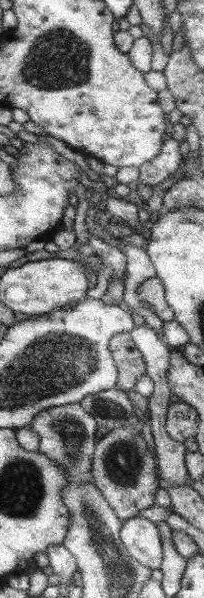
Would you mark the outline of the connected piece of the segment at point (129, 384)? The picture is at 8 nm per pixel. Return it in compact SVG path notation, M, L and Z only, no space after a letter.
M112 339L110 348L119 370L119 379L115 388L128 393L134 390L136 379L147 373L143 354L134 345L133 339Z

